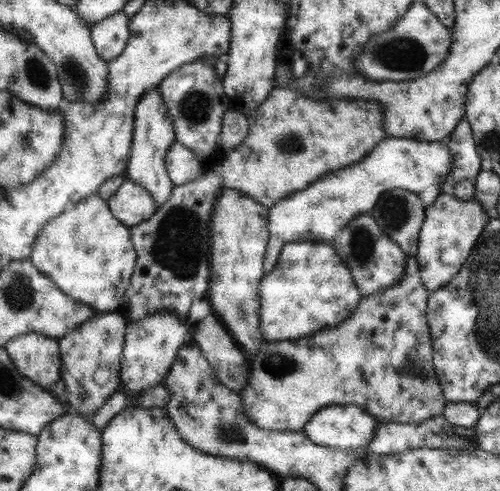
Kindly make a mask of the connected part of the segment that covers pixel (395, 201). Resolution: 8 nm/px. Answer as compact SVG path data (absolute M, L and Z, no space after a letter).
M400 188L384 192L369 213L382 233L396 241L406 256L417 256L420 230L426 221L418 195Z

